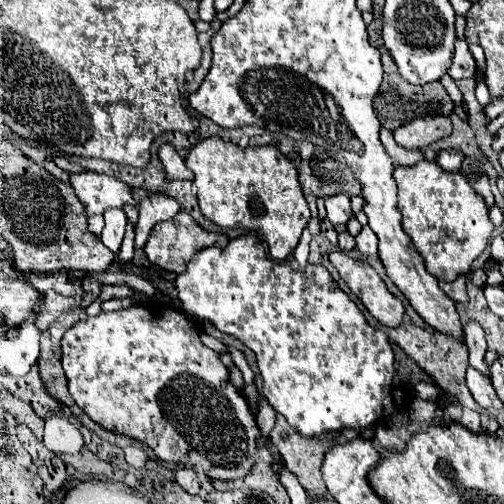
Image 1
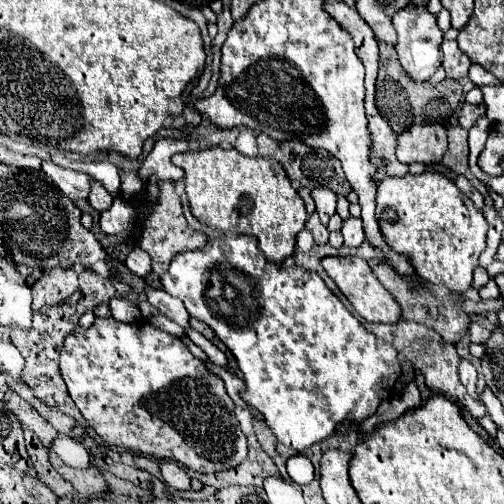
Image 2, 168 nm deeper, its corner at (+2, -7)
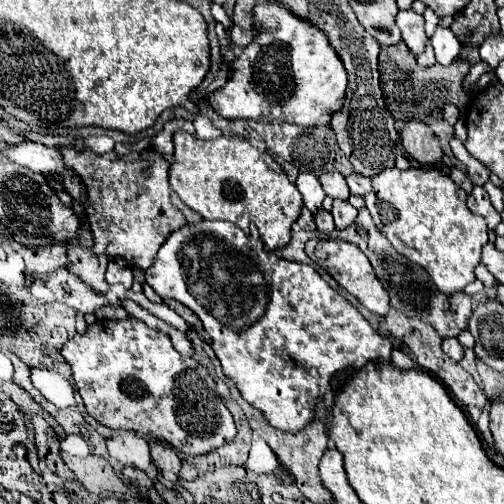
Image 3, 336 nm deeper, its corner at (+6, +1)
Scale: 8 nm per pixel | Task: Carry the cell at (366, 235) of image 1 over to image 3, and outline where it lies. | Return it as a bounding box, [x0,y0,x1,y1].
[330,200,358,228]

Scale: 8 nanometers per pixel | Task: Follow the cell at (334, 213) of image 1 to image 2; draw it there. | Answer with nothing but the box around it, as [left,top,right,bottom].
[312,188,338,224]

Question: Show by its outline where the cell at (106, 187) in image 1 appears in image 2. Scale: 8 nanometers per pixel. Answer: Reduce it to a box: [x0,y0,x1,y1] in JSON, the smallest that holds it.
[42,160,94,202]

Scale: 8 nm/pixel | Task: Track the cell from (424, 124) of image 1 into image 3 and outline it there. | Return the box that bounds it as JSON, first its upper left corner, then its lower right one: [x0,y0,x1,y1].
[402,120,444,166]

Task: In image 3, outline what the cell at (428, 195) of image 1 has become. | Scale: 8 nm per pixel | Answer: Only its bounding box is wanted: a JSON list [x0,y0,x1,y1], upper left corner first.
[364,168,488,294]

